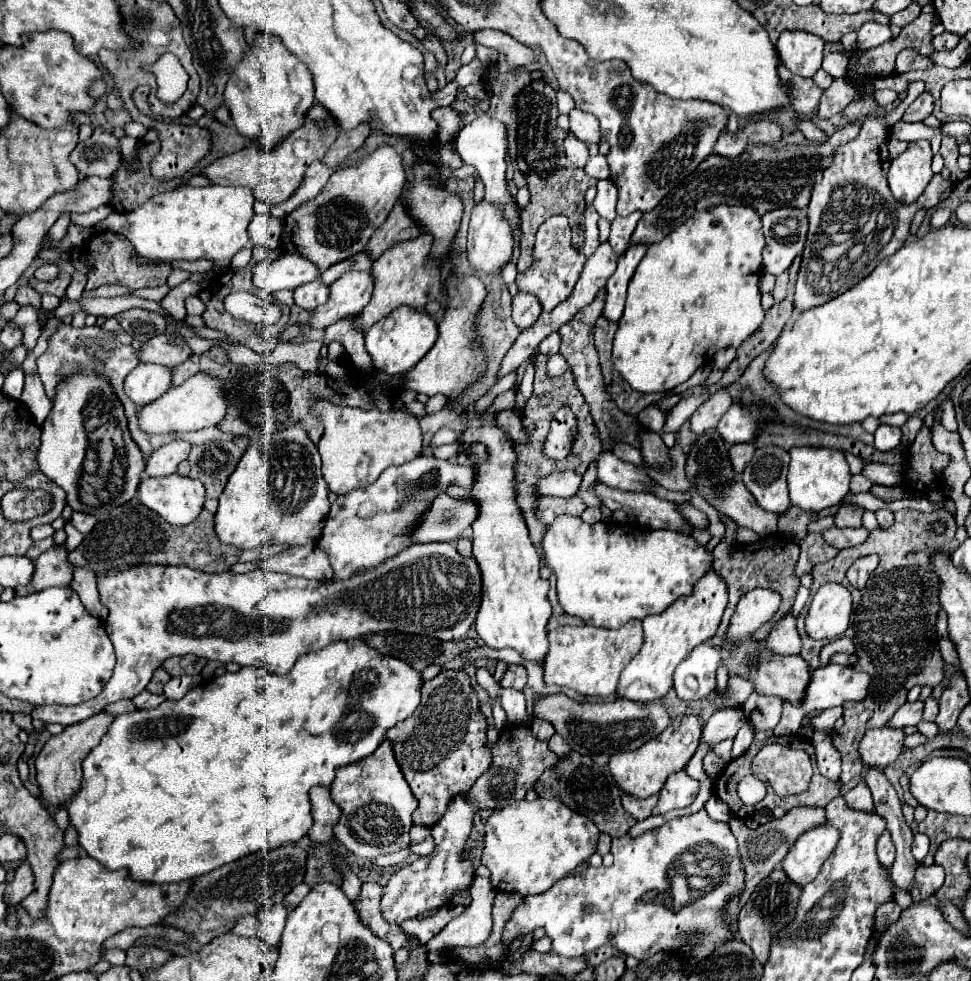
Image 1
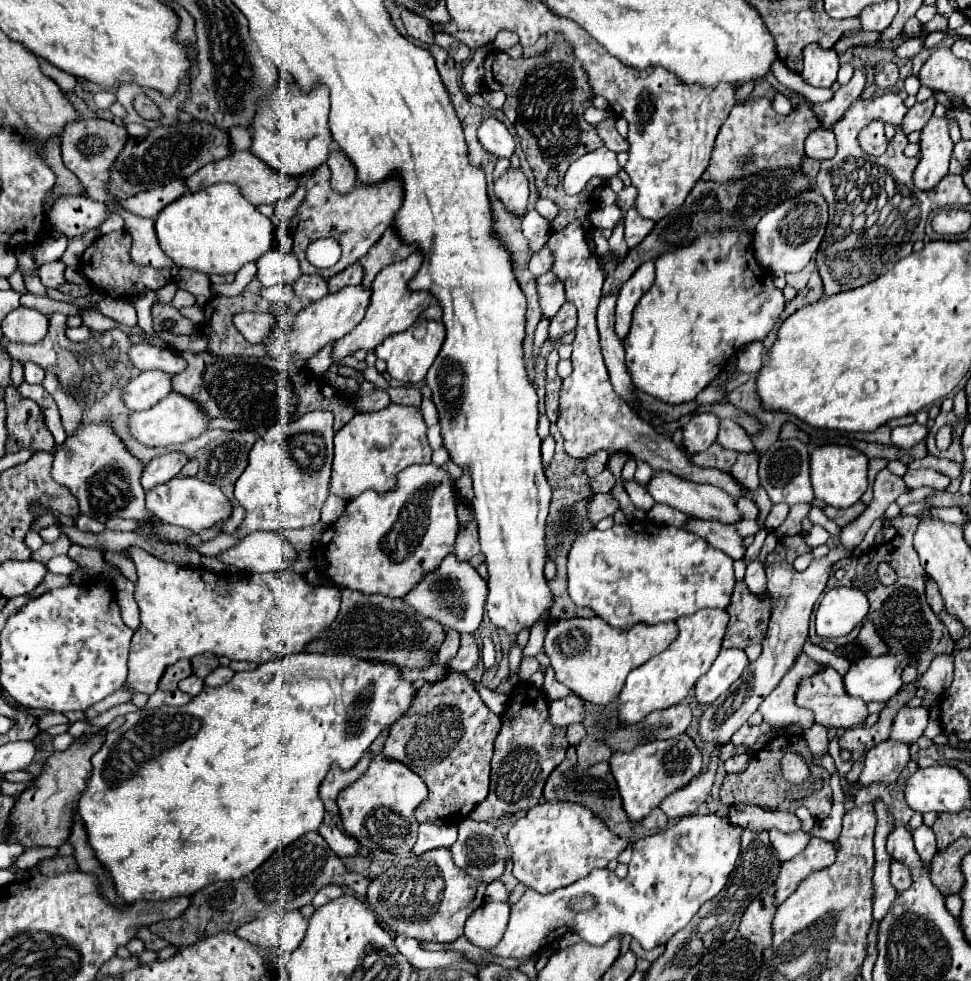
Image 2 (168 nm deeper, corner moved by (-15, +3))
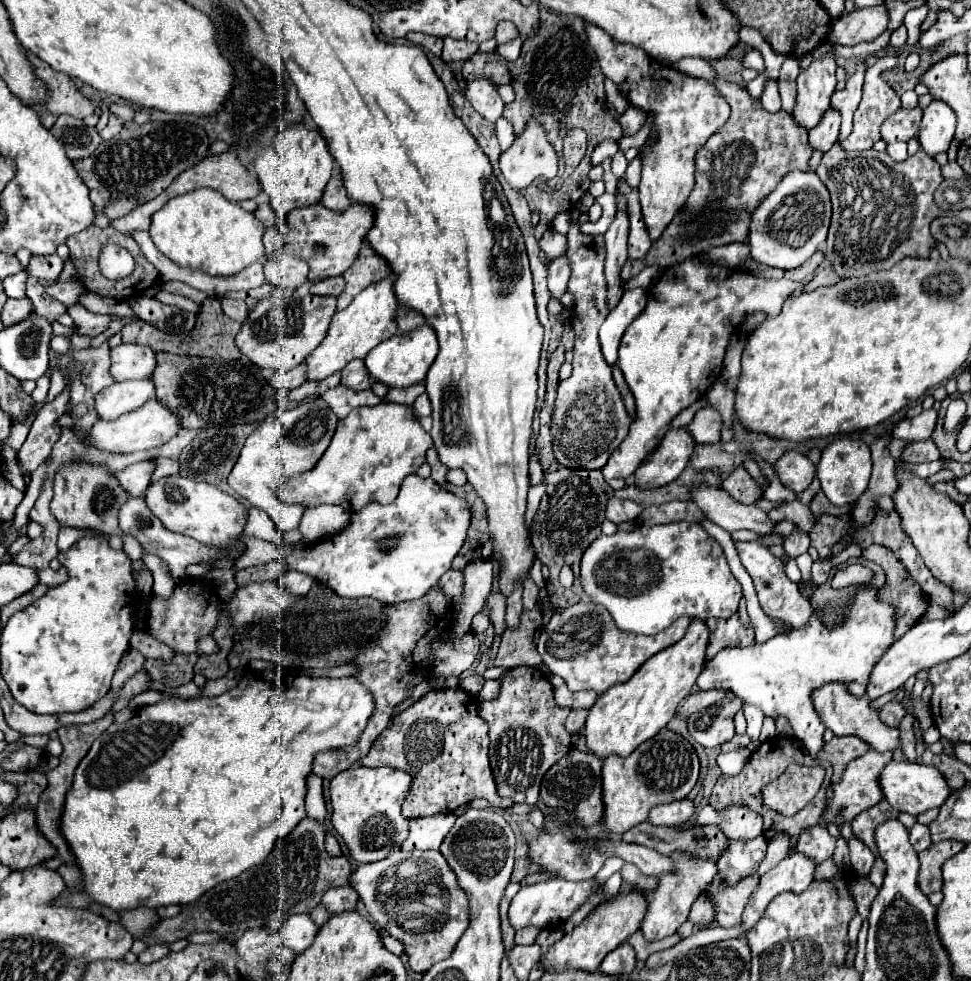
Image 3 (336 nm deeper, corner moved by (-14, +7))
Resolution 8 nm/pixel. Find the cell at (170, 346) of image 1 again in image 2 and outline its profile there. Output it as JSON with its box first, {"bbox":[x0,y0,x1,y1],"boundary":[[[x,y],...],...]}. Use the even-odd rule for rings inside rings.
{"bbox":[127,342,187,376],"boundary":[[[145,342],[131,346],[127,354],[131,364],[139,370],[161,370],[175,376],[179,370],[183,370],[183,366],[187,366],[183,358],[179,358],[179,352],[171,348],[155,348]]]}

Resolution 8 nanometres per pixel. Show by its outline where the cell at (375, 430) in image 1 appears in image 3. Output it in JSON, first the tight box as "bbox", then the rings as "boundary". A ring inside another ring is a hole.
{"bbox":[278,402,430,512],"boundary":[[[380,402],[376,406],[354,408],[338,422],[332,444],[318,466],[278,488],[278,498],[304,506],[338,504],[348,512],[356,512],[368,502],[390,504],[398,496],[402,480],[426,462],[426,450],[430,446],[430,434],[424,432],[408,404]]]}

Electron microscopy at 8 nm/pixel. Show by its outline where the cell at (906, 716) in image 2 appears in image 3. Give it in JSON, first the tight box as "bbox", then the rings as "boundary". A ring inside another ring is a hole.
{"bbox":[880,702,906,728],"boundary":[[[888,702],[880,712],[880,720],[890,728],[898,728],[904,714],[906,714],[906,710],[904,710],[904,706],[900,702]]]}

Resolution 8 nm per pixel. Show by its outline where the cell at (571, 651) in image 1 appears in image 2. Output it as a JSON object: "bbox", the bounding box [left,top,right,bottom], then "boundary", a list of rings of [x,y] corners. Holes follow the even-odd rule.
{"bbox":[545,616,679,706],"boundary":[[[597,616],[569,618],[549,624],[545,634],[545,654],[549,656],[555,676],[561,684],[565,684],[583,700],[605,706],[617,700],[631,670],[663,652],[677,636],[679,630],[675,622],[665,622],[663,626],[633,626],[629,630],[619,630],[599,620]]]}

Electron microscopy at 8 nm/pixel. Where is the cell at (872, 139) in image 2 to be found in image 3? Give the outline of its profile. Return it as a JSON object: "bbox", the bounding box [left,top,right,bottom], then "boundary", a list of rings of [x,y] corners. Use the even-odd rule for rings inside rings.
{"bbox":[842,56,900,150],"boundary":[[[884,56],[878,64],[874,64],[872,68],[866,70],[866,78],[864,78],[864,94],[862,94],[862,102],[854,114],[854,130],[852,134],[842,142],[842,146],[846,150],[866,150],[872,148],[876,140],[880,140],[880,126],[882,122],[894,114],[900,108],[900,98],[898,94],[884,82],[884,78],[880,76],[882,72],[888,70],[888,66],[896,66],[898,56]]]}

